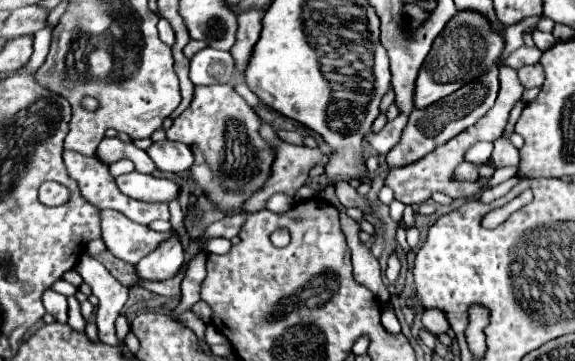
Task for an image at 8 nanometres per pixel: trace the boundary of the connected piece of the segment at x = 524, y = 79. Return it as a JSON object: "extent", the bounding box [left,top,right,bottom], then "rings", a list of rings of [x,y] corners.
{"extent":[518,64,544,88],"rings":[[[540,64],[520,68],[520,70],[518,70],[518,76],[520,76],[520,82],[522,82],[526,88],[534,88],[534,86],[542,86],[542,84],[544,84],[544,70],[542,70]]]}

